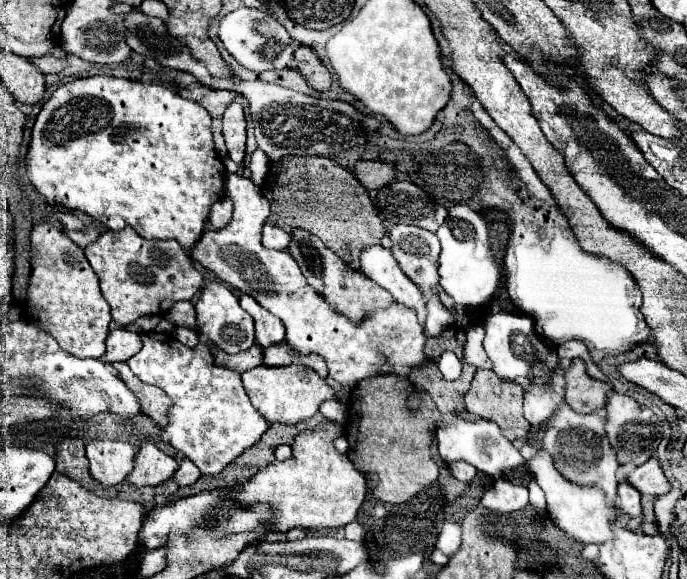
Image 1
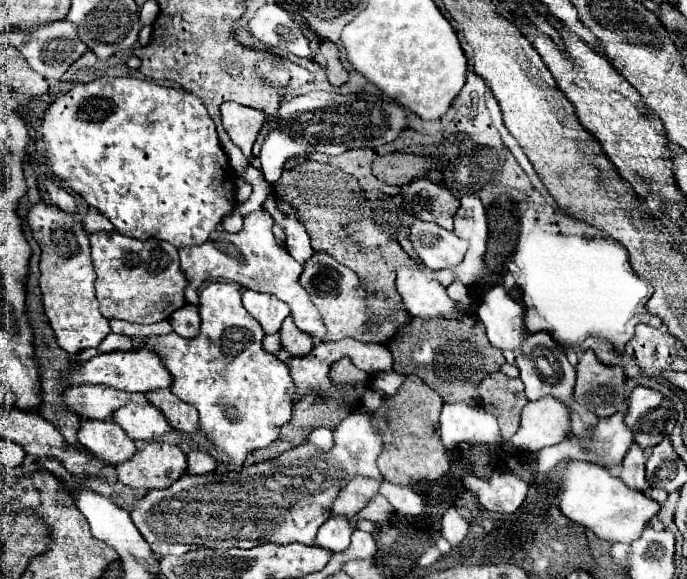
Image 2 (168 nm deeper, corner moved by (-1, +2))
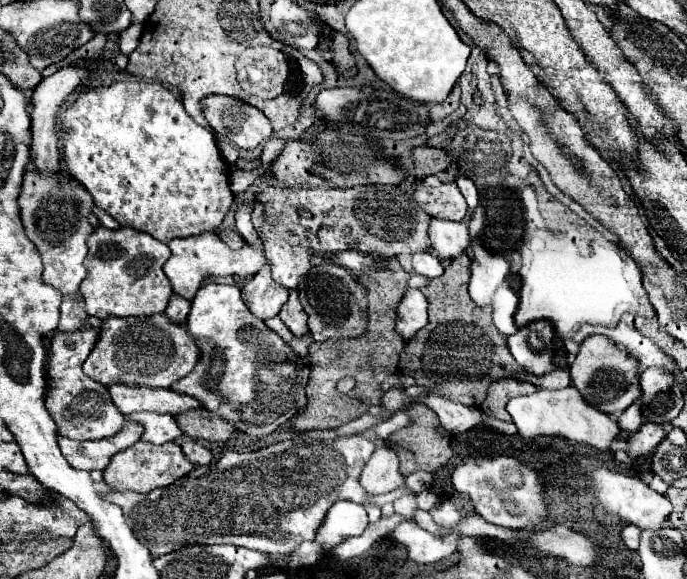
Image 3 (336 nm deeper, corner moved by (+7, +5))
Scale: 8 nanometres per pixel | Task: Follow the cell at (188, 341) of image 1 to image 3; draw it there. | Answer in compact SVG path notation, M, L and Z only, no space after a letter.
M172 295L164 313L170 319L170 323L178 323L180 325L180 323L186 321L188 311L190 311L190 301L188 299L182 299L180 295Z

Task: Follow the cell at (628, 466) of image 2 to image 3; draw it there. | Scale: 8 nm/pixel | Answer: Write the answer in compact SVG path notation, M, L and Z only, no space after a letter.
M644 423L636 433L632 433L626 443L628 443L628 455L632 461L636 461L638 457L650 453L666 435L666 427L664 425L656 425L656 423Z

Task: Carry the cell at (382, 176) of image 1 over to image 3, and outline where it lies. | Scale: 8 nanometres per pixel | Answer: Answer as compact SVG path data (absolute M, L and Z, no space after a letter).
M428 145L414 147L412 159L414 159L414 169L412 169L414 179L422 179L426 175L436 175L450 165L450 157L446 155L446 151L434 149Z

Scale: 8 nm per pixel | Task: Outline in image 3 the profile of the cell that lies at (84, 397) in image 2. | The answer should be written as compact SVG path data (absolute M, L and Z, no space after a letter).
M108 385L106 387L112 403L116 409L124 415L130 411L156 411L156 413L170 413L178 415L186 409L200 407L200 403L194 397L174 393L170 389L150 389L140 385Z

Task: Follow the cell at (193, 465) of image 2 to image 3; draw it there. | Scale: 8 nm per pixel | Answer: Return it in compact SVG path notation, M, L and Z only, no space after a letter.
M192 439L182 443L182 451L184 451L186 459L190 459L190 463L194 463L194 465L210 465L212 463L212 453L204 445L200 445Z

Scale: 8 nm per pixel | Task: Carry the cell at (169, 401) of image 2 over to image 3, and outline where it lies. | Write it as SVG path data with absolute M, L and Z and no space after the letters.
M196 407L196 409L188 409L184 413L178 413L176 423L192 439L226 441L230 437L236 437L234 427L230 427L230 423L226 423L226 419L206 411L204 407Z

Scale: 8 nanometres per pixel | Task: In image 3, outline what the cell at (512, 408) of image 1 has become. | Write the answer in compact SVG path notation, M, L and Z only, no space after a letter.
M498 379L494 383L490 383L488 387L488 395L484 399L484 403L480 405L480 409L490 415L490 417L496 417L500 421L506 421L506 423L512 423L508 411L506 411L506 403L512 399L512 397L518 397L518 395L528 395L528 393L534 393L538 387L528 383L528 381L516 381L516 379Z

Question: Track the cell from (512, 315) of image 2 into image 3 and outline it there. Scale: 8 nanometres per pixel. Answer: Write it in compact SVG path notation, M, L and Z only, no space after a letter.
M480 241L474 243L474 261L472 261L472 277L468 283L468 291L472 301L478 307L492 307L492 297L498 285L510 273L510 263L502 255L494 255L482 247Z

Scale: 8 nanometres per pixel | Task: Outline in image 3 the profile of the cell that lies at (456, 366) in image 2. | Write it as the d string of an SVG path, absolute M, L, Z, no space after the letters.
M462 253L458 259L452 259L452 263L444 269L442 277L432 279L428 287L420 289L424 297L428 297L428 323L406 343L398 361L398 371L412 375L416 383L426 389L428 395L438 395L438 397L446 397L464 405L478 407L484 401L488 385L494 379L512 377L516 371L522 371L522 369L514 363L514 357L510 355L506 347L506 335L502 335L494 327L492 311L490 309L482 311L470 299L468 279L470 279L470 259Z

